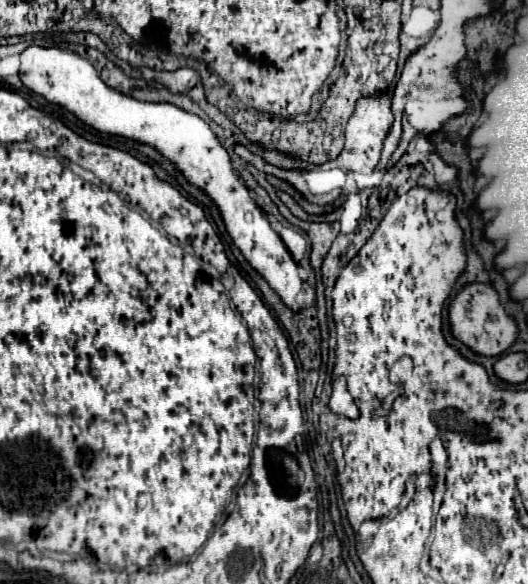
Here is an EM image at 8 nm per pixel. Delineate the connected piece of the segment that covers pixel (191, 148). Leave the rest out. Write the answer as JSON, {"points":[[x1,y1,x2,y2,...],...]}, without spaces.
{"points":[[30,45,20,53,20,61,22,83,34,93,42,95,46,101,68,109,80,121,102,133,112,131,112,135,152,145,164,157,174,161,192,185,204,189,214,199,234,245,242,251,248,263,270,283,270,287,280,295,280,299,290,311,302,311,300,301,296,301,296,297,302,291,302,279,298,275,296,261,288,253,280,235,270,227,260,205,252,199,240,173,232,167,228,151,222,147,218,137,200,117,172,103,138,101,132,95,116,91,114,87,102,81,102,77,88,59,68,49]]}

